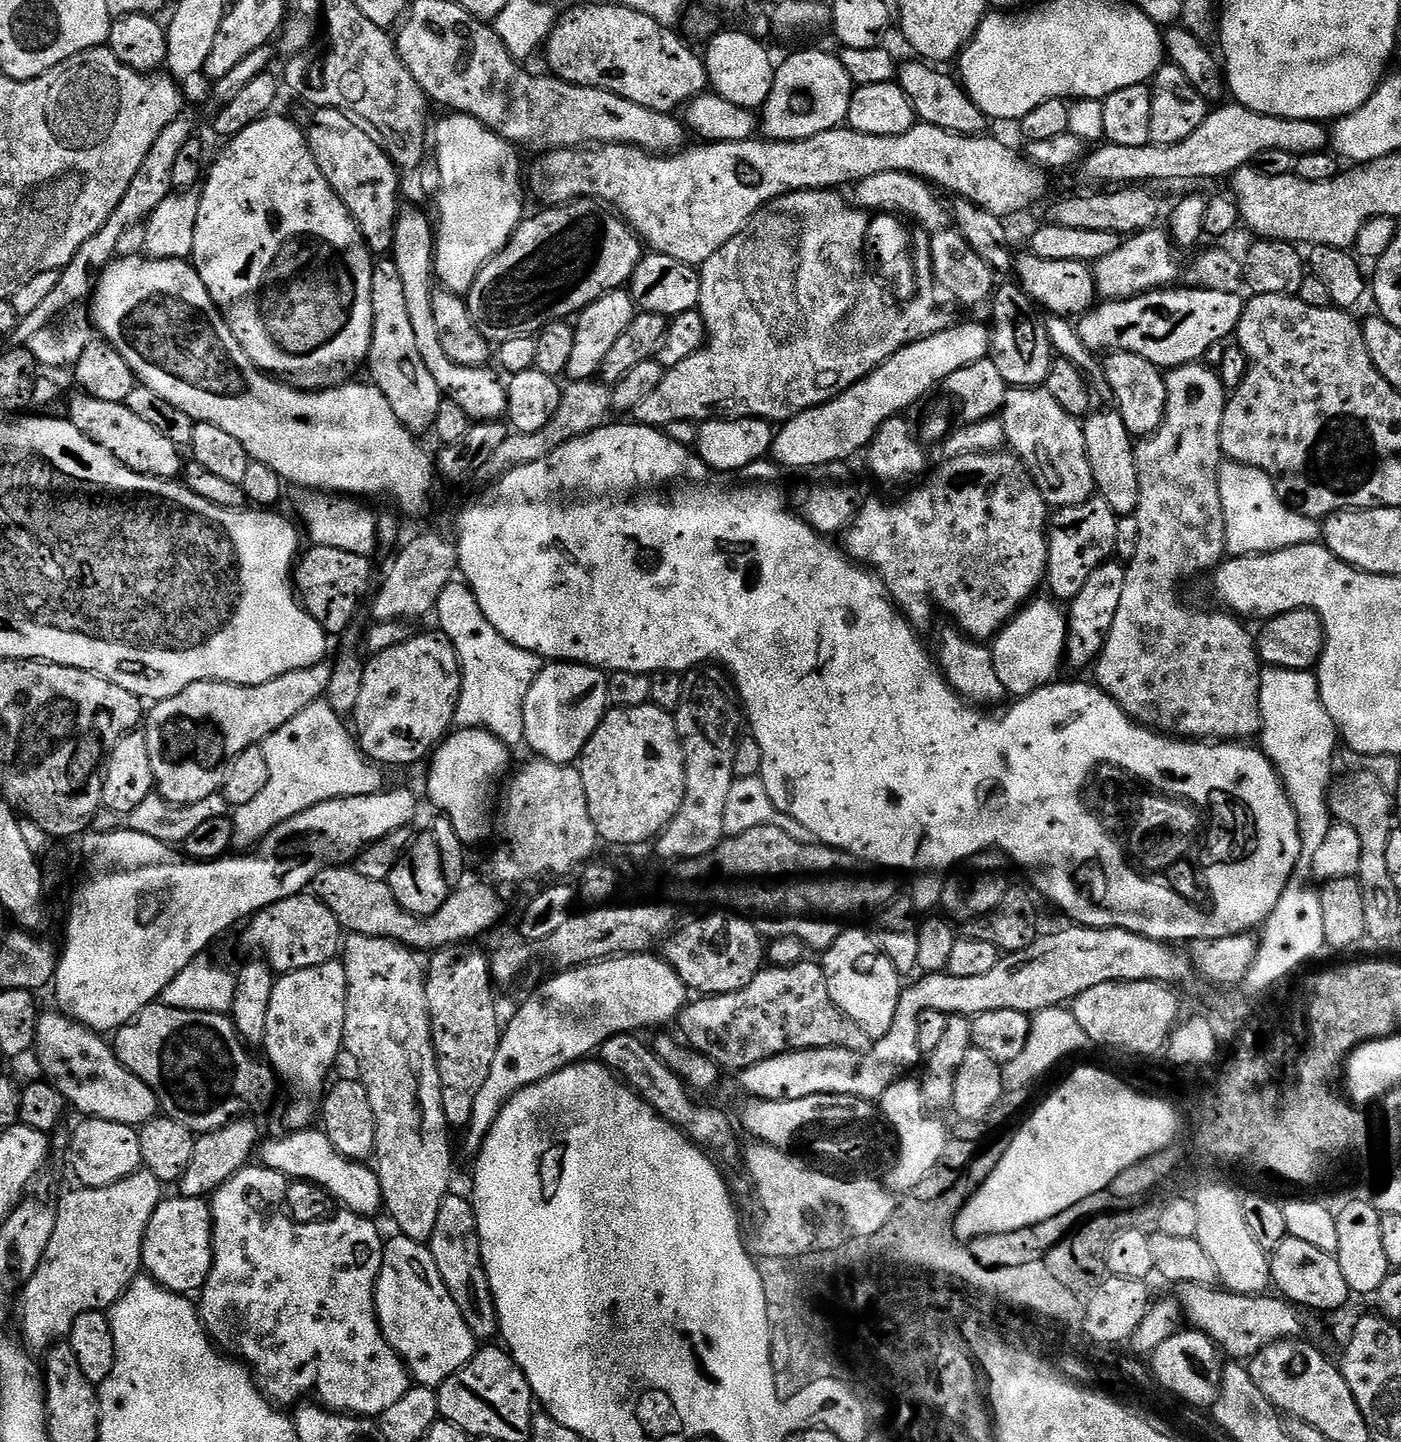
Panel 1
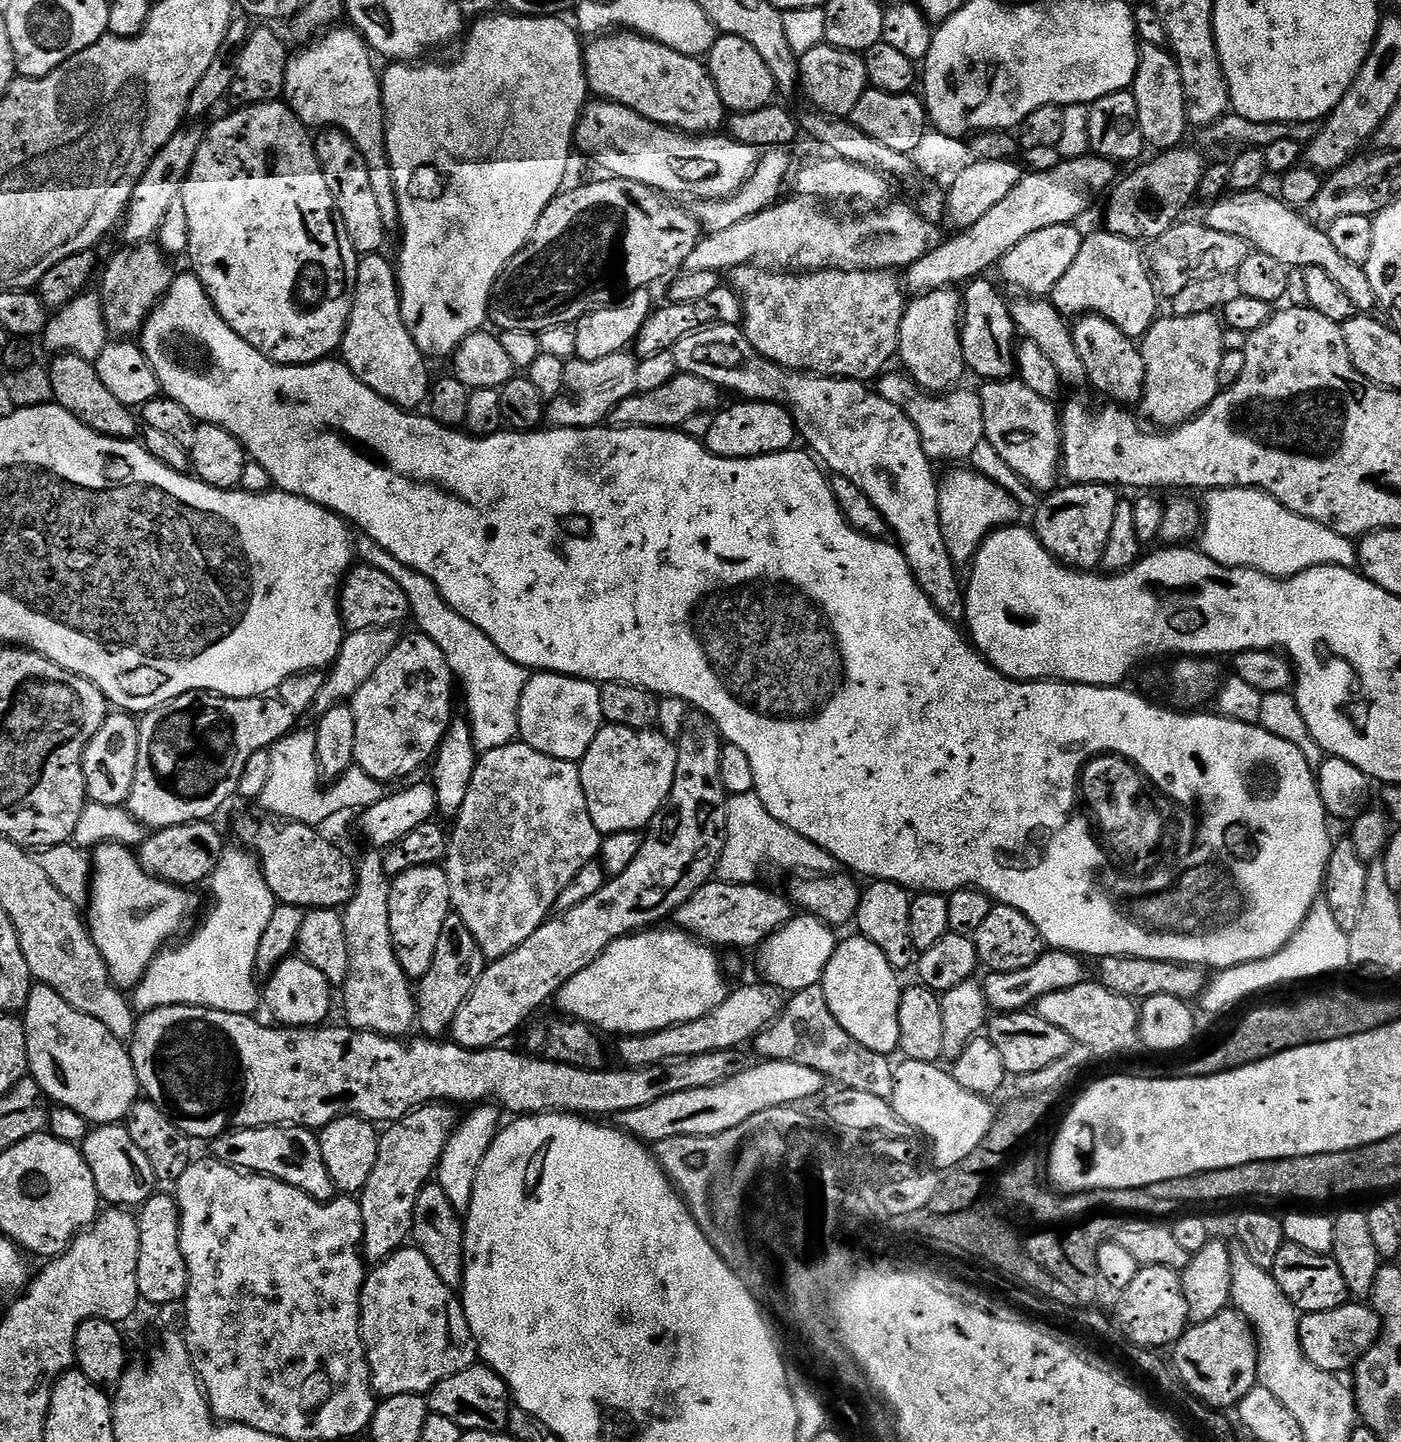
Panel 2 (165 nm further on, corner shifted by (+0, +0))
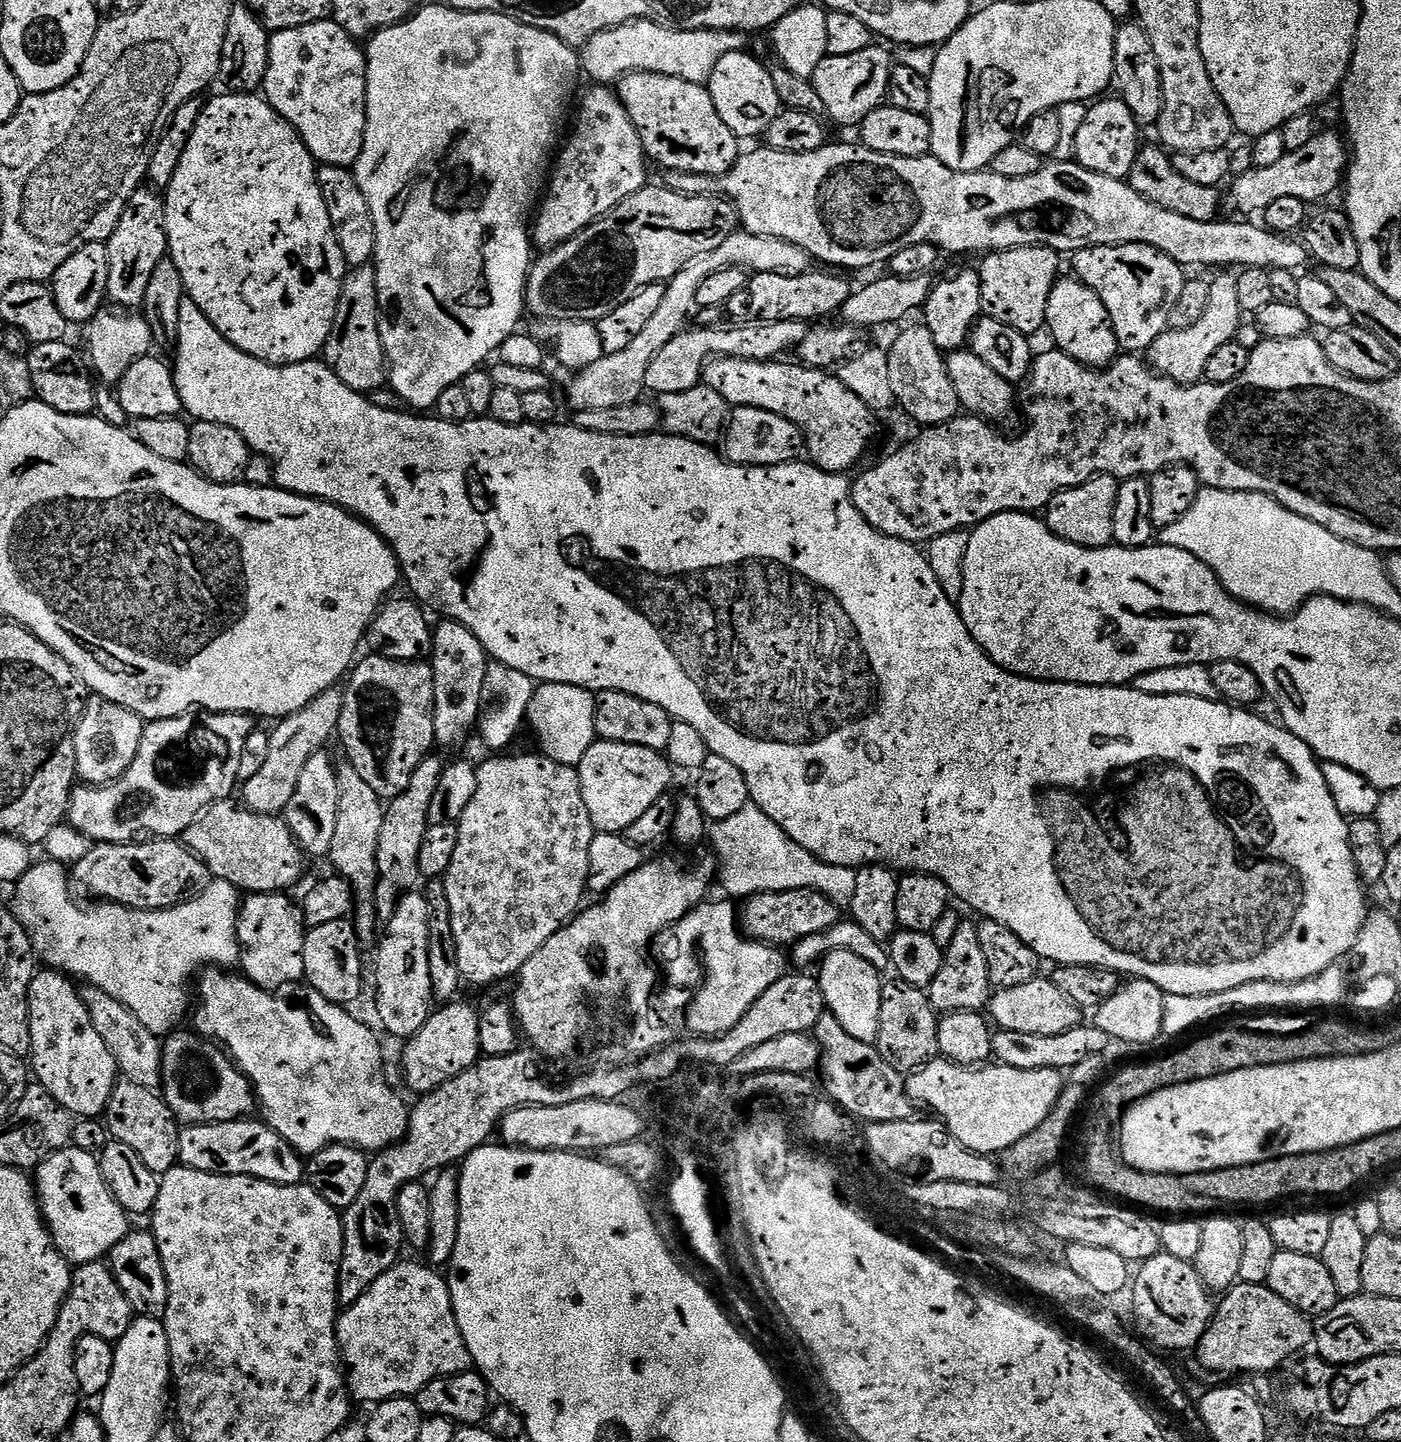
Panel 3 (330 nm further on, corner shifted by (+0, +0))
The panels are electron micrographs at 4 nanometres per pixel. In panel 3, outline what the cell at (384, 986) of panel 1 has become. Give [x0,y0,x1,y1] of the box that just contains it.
[330,762,385,945]

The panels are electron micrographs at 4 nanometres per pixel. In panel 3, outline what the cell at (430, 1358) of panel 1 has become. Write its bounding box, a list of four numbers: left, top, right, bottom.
[336,1262,473,1406]

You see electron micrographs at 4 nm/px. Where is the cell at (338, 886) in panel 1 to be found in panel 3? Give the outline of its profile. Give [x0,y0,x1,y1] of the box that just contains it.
[182,798,306,893]

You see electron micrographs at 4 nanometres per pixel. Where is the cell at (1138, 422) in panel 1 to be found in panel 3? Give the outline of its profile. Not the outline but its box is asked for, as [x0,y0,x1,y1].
[1046,278,1118,368]

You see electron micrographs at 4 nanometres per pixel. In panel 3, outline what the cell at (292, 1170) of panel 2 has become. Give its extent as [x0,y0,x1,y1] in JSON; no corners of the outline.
[179,1118,306,1184]

